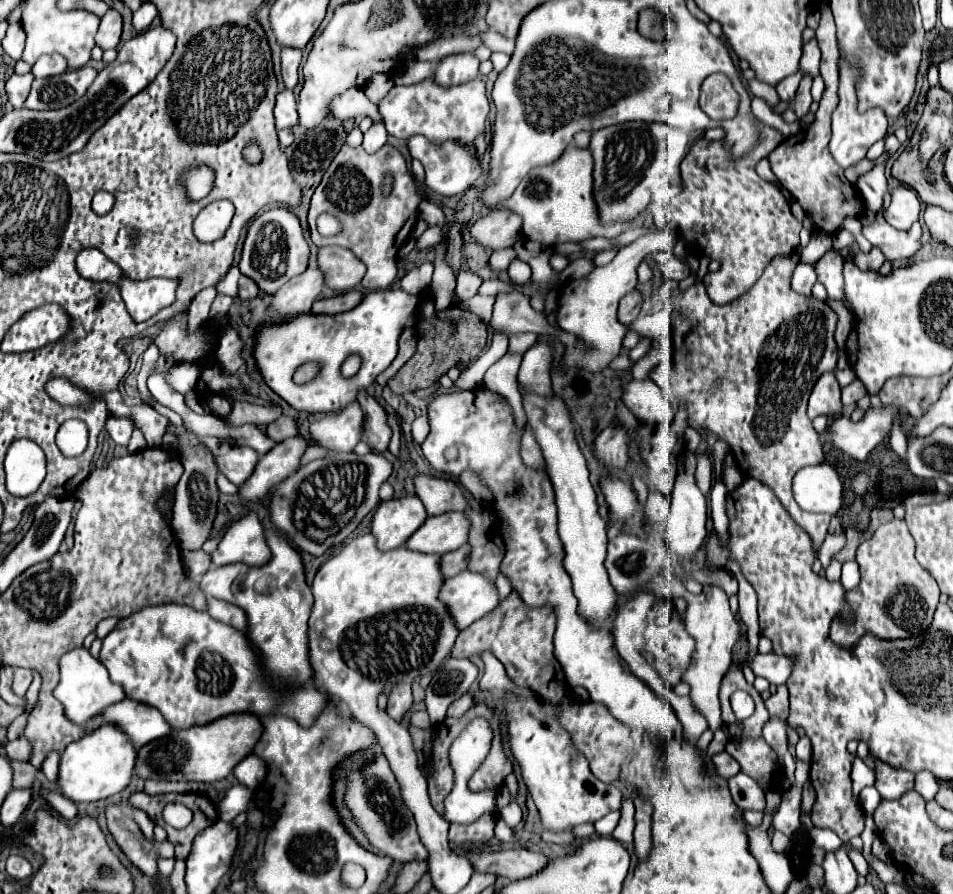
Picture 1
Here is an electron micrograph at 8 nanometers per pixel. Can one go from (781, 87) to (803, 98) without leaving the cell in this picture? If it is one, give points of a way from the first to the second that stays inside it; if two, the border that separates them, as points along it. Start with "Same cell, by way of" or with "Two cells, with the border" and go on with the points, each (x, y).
Two cells, with the border (790, 104), (794, 101), (798, 86), (800, 85), (803, 76)

